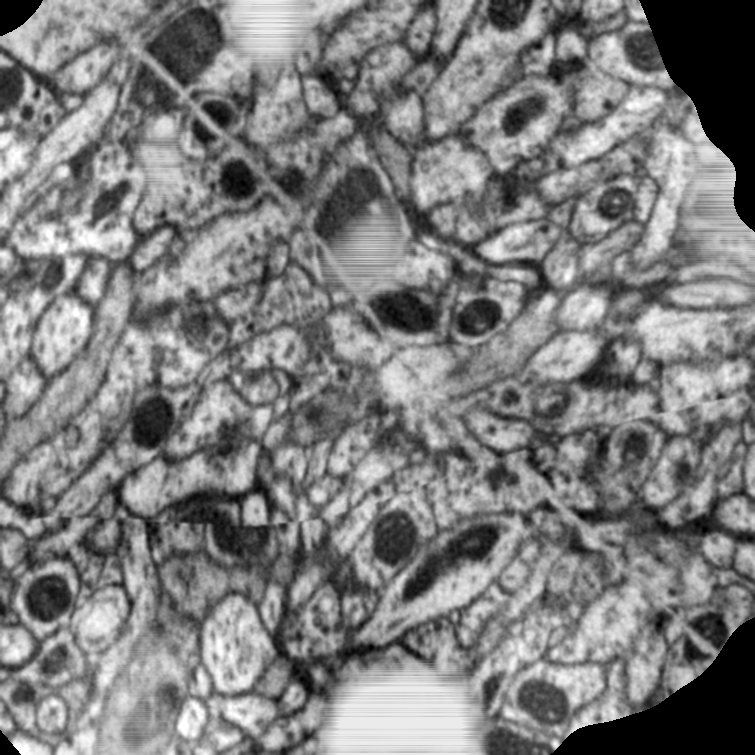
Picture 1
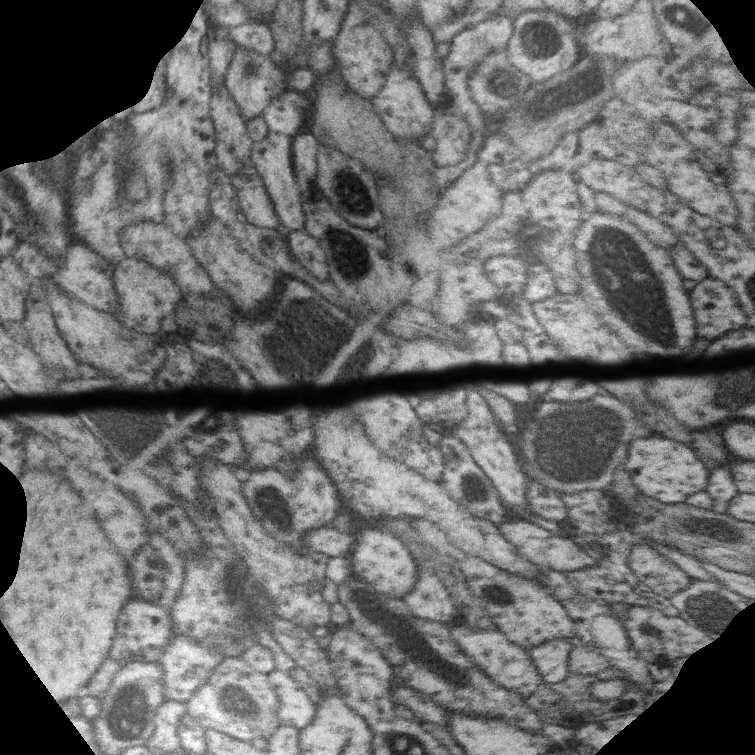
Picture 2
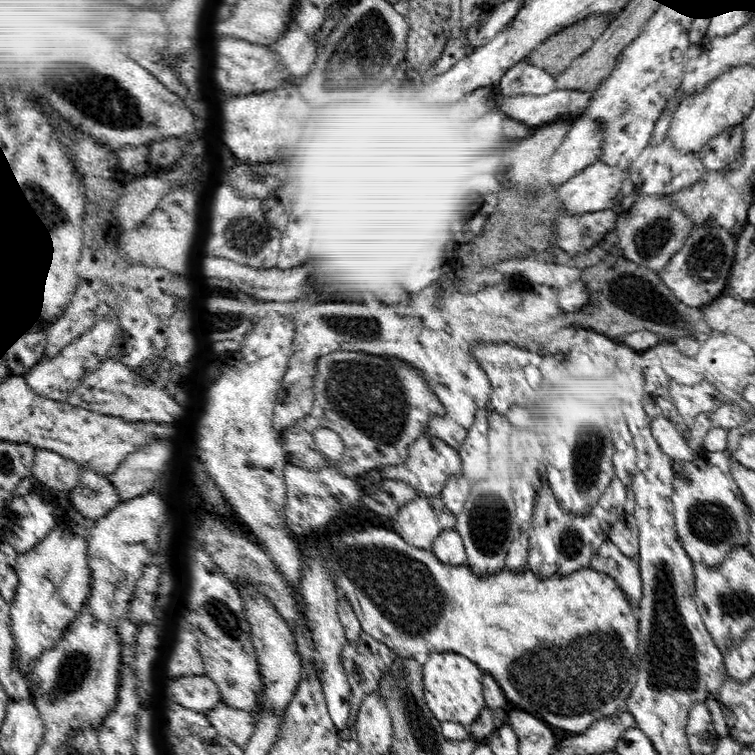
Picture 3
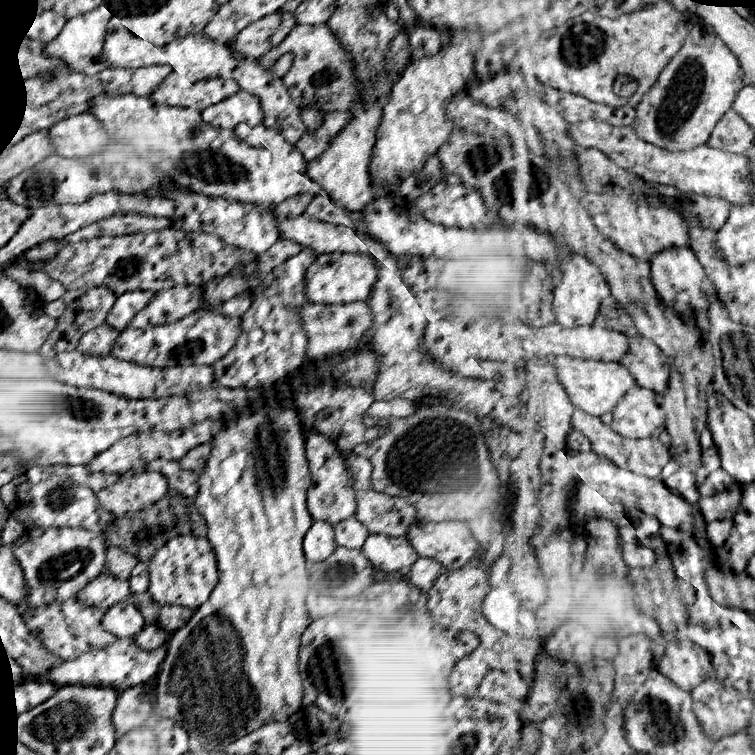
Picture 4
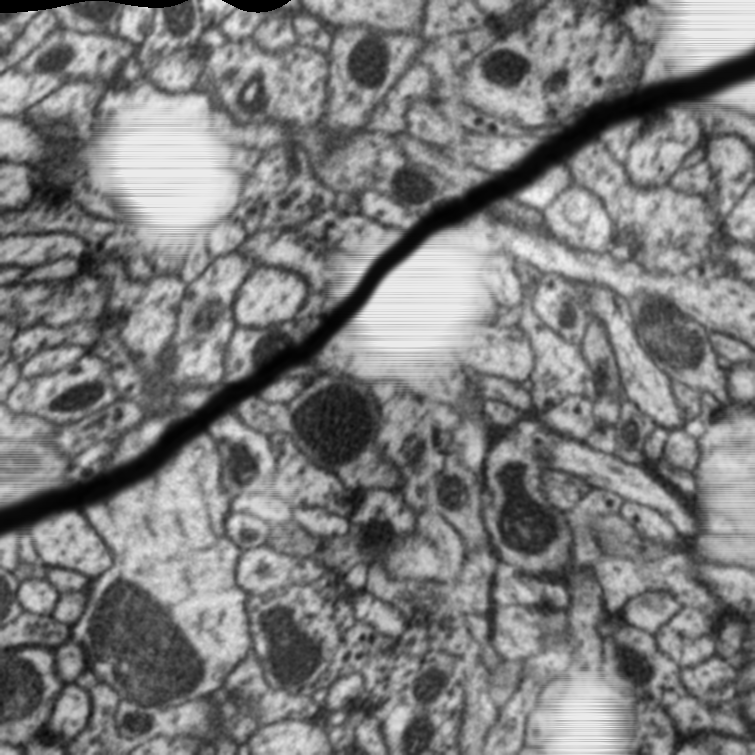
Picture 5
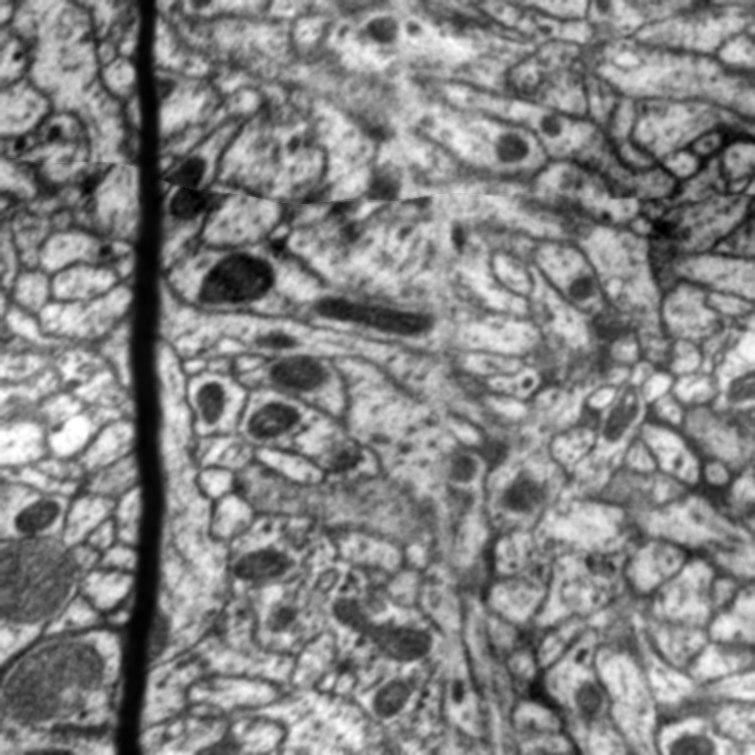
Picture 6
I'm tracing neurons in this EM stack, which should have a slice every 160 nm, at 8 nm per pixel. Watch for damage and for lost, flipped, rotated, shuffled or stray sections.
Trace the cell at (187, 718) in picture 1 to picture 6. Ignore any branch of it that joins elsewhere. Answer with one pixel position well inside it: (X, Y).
(106, 589)

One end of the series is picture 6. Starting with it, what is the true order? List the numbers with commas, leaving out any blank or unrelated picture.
6, 5, 4, 3, 2, 1

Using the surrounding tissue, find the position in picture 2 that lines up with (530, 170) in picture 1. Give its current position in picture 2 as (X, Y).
(209, 149)

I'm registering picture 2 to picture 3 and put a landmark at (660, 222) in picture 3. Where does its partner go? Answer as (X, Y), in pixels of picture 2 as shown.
(476, 52)

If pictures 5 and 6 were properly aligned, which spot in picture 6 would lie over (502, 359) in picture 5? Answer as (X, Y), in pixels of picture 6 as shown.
(512, 336)

